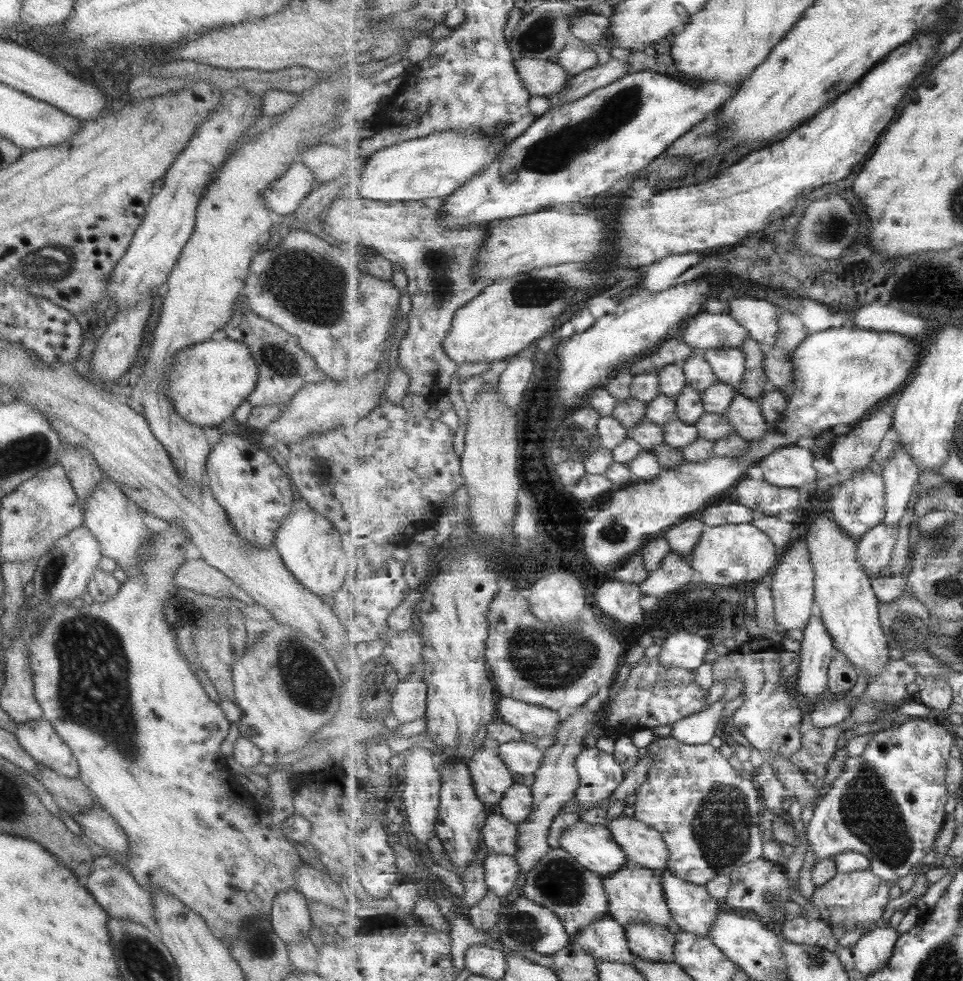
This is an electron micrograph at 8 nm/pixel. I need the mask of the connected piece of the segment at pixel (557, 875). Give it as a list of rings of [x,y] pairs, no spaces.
[[[564,848],[552,849],[534,870],[526,874],[526,878],[528,882],[521,894],[556,912],[564,921],[571,937],[582,933],[592,924],[611,917],[611,898],[603,876],[586,868]]]

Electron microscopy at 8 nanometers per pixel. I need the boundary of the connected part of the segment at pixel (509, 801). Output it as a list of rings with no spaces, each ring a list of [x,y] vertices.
[[[516,784],[506,793],[506,798],[500,804],[499,811],[512,823],[520,826],[532,817],[534,802],[533,786],[529,784]]]

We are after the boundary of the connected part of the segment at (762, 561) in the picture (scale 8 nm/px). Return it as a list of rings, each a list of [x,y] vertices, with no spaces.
[[[754,523],[707,525],[706,532],[691,559],[694,570],[701,572],[704,582],[720,586],[756,584],[771,577],[782,563],[782,554],[774,539]]]

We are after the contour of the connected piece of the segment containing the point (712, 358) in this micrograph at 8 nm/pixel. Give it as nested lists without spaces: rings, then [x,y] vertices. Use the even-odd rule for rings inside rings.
[[[710,349],[704,356],[714,368],[722,383],[730,384],[740,390],[747,372],[747,354],[744,349]]]

